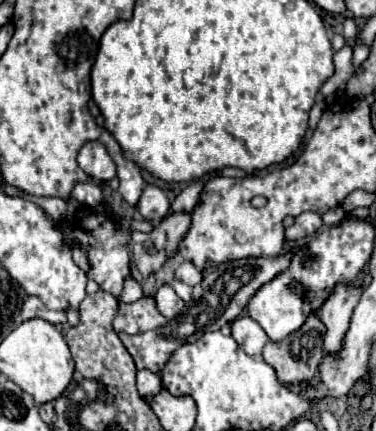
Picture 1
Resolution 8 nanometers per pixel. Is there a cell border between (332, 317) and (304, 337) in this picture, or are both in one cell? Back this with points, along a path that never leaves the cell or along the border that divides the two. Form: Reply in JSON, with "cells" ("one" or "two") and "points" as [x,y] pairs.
{"cells":"two","points":[[316,311],[316,313],[318,313],[318,317],[323,321],[323,324],[325,324],[326,326],[326,334],[324,337],[325,354]]}

